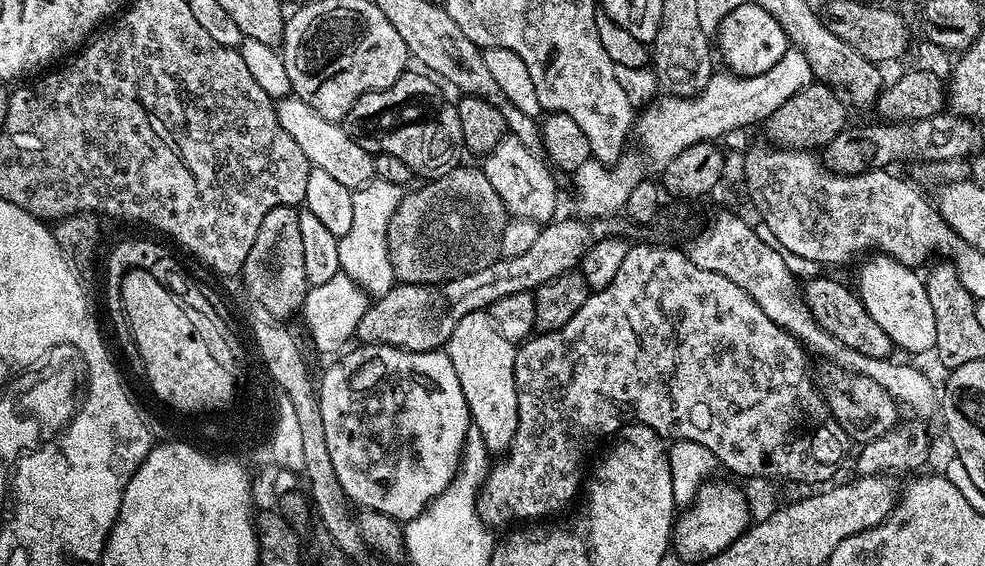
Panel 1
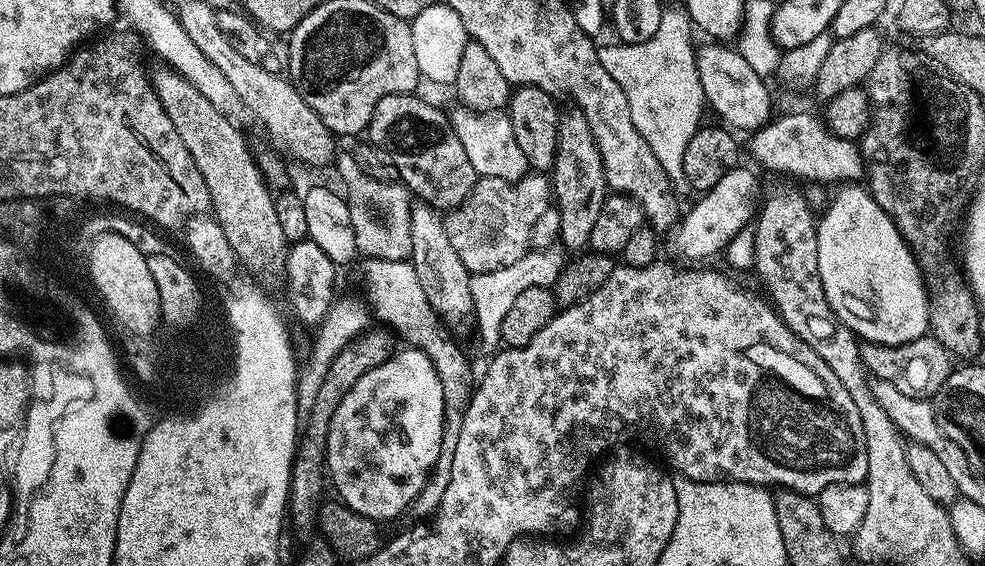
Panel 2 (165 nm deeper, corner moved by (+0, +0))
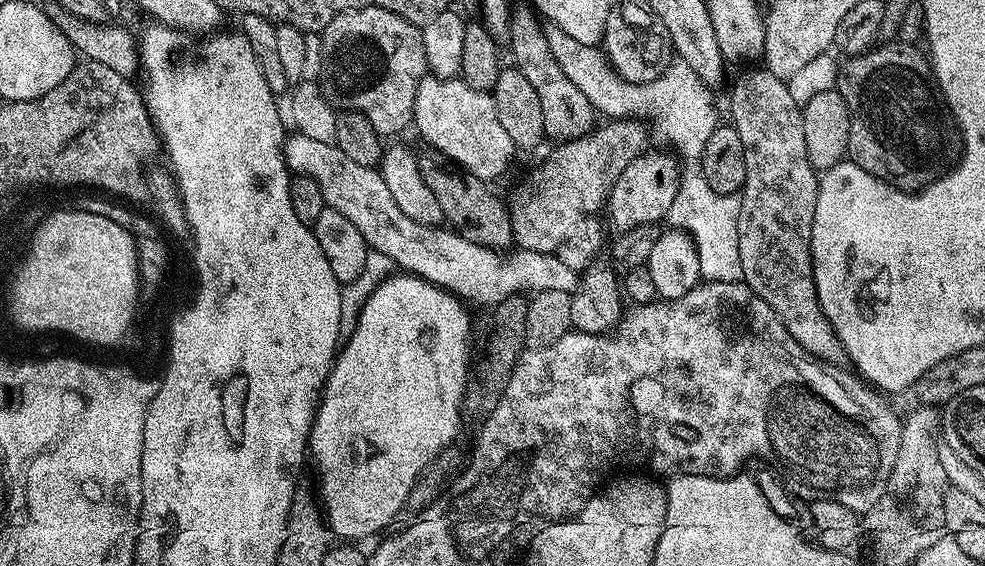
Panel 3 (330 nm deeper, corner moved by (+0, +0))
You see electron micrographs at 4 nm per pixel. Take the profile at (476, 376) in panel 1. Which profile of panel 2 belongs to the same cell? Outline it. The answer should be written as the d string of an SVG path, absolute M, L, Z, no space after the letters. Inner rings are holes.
M423 202L413 203L410 214L410 242L412 255L410 263L414 266L414 274L418 274L418 282L422 282L422 290L426 290L426 298L431 306L445 321L456 324L473 315L471 298L471 275L462 266L462 258L458 258L458 250L450 246L450 238L446 238L446 230L441 213Z

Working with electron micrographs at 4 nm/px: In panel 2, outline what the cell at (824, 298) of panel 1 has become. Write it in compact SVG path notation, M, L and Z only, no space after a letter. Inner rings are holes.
M931 334L919 336L909 344L898 346L886 346L885 344L860 344L860 357L864 362L865 369L876 380L890 382L902 394L910 394L910 398L927 400L935 397L936 391L944 385L946 378L954 371L954 357L937 342Z

